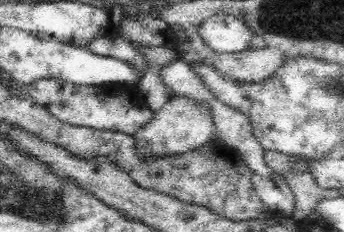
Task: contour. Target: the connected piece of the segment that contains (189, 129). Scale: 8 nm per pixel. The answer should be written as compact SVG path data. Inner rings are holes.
M172 94L155 117L136 134L136 151L141 158L182 154L215 140L215 122L209 104Z

